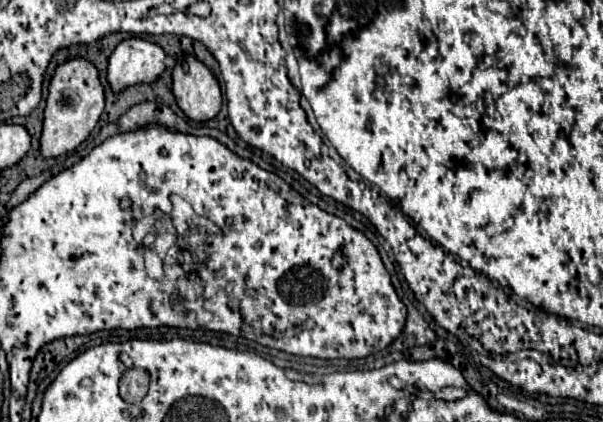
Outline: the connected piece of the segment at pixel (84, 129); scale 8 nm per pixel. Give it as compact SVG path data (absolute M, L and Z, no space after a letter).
M73 57L57 65L49 83L49 95L45 105L41 155L57 157L67 151L73 151L79 143L83 143L89 137L103 109L105 109L105 87L99 79L99 69L89 59Z

